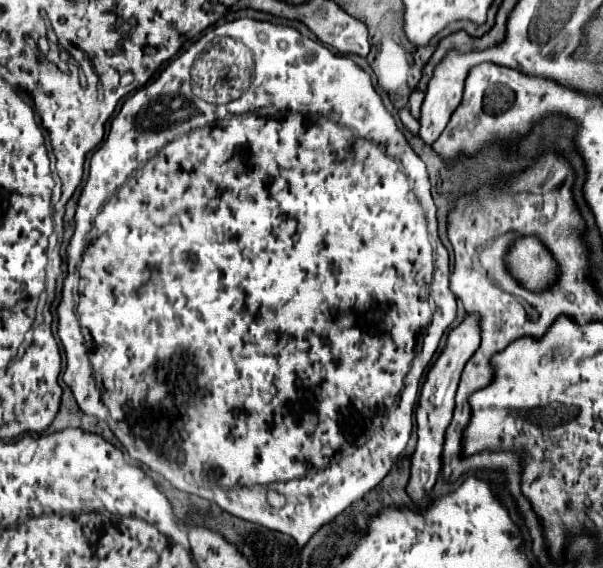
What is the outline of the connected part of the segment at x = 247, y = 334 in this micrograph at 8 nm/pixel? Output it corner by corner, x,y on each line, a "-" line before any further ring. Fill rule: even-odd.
236,19
224,25
216,25
214,29
210,29
208,33
204,33
196,43
192,43
182,55
178,55
172,63
168,63
162,73
150,81
148,85
144,85
142,89
138,89
132,97
128,97
120,109
120,113
112,119
110,123
110,133
108,137
100,143
100,147
94,151
92,159
90,159
90,173
88,173
88,181
82,187
82,193
78,197
76,203
76,215
74,215
74,235
70,239
70,245
66,249
66,261
68,261
68,273
64,279
64,289
62,289
62,299
56,307
56,315
58,315
58,337
64,345
66,351
66,359
68,359
68,367
64,371
64,383
72,389
78,407
86,413
86,415
96,415
102,421
108,421
108,427
112,429
112,433
118,437
118,441
126,447
128,455
140,463
144,463
146,467
150,467
156,473
162,473
176,489
186,491
186,493
194,493
198,497
206,497
214,503
218,503
224,511
252,521
256,525
264,525
268,529
280,531
290,535
296,545
302,549
308,539
328,521
332,521
336,515
340,515
346,507
350,507
354,501
362,499
370,489
374,489
384,477
386,473
392,469
394,461
398,459
398,455
404,451
410,433
412,433
412,415
414,415
414,407
418,401
418,385
420,385
420,377
424,375
426,367
430,365
440,339
444,335
444,331
454,323
456,319
456,295
450,291
448,287
448,279
450,279
450,271
448,271
448,251
444,249
442,241
438,235
438,219
437,208
434,204
431,195
431,184
428,173
426,173
426,165
422,163
422,159
412,151
412,147
408,145
404,133
396,127
396,123
392,123
392,115
390,111
386,111
382,97
376,93
370,75
358,67
354,63
354,59
350,57
342,57
332,53
328,47
324,47
318,41
312,41
304,35
300,35
293,27
284,27
284,25
274,25
268,21
254,21
254,19
-
214,37
234,37
240,39
244,45
248,45
254,53
254,79
250,89
236,101
230,101
226,105
212,105
206,103
204,99
198,99
192,93
190,87
190,69
194,59
206,49
206,45
214,39
-
172,143
172,155
160,155
160,151
-
270,483
278,483
282,489
282,495
286,497
284,507
274,509
268,505
266,499
266,487

